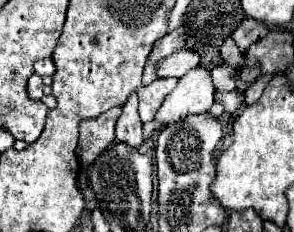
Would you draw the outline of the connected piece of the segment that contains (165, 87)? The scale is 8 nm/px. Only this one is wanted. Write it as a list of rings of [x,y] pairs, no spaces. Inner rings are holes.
[[[169,77],[169,79],[155,79],[153,83],[149,83],[145,87],[139,87],[139,91],[137,91],[137,95],[139,95],[139,115],[141,115],[143,123],[147,123],[155,117],[163,99],[177,87],[177,83],[179,83],[179,79]]]

